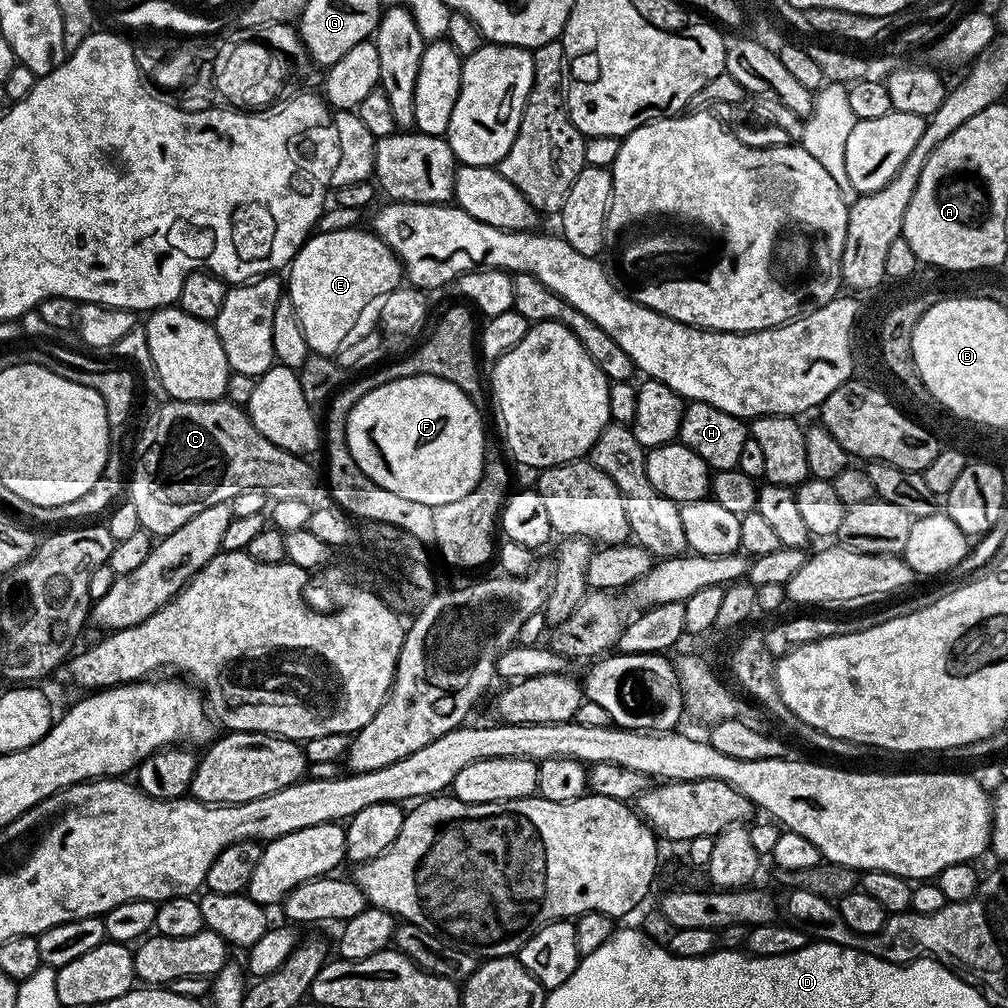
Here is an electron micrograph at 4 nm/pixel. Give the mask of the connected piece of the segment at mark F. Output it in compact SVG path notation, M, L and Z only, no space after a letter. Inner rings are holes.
M433 376L398 378L394 382L386 382L374 390L370 390L362 398L358 398L358 402L350 410L346 422L346 442L350 446L350 454L354 454L354 462L358 462L360 469L370 478L374 478L374 482L378 482L378 486L382 486L394 494L402 494L402 498L421 505L425 509L434 510L438 506L458 502L458 498L466 498L466 494L470 494L474 490L474 486L478 486L478 482L484 476L484 453L486 451L484 420L476 408L479 408L477 401L471 400L466 393L458 390L458 386L454 382L446 382L442 378L434 378Z

